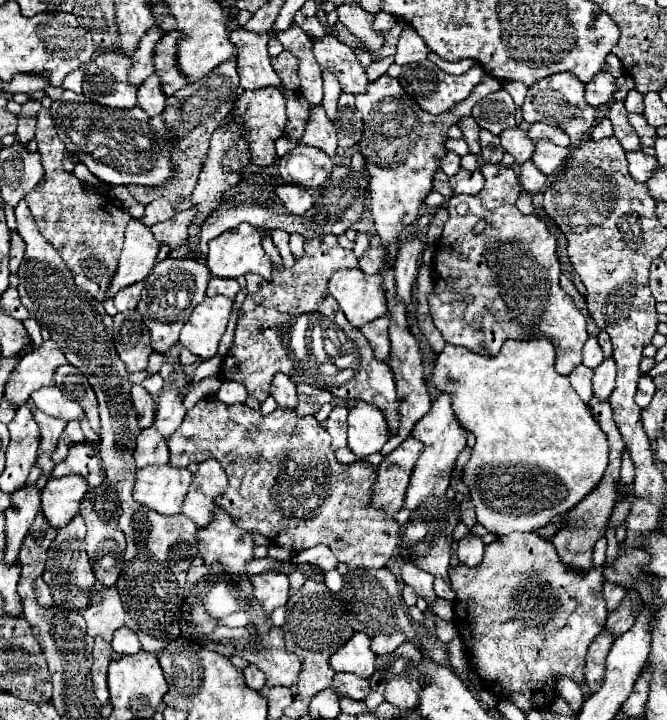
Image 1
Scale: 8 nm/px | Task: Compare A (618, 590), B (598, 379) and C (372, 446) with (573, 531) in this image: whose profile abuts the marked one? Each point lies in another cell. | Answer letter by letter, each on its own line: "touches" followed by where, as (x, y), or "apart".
A: apart
B: touches (599, 398)
C: apart

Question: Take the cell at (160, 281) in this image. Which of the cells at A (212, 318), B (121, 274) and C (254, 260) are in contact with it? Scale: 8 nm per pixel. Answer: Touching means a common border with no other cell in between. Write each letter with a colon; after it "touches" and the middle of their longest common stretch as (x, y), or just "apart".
A: touches (188, 318)
B: touches (149, 272)
C: touches (207, 268)

